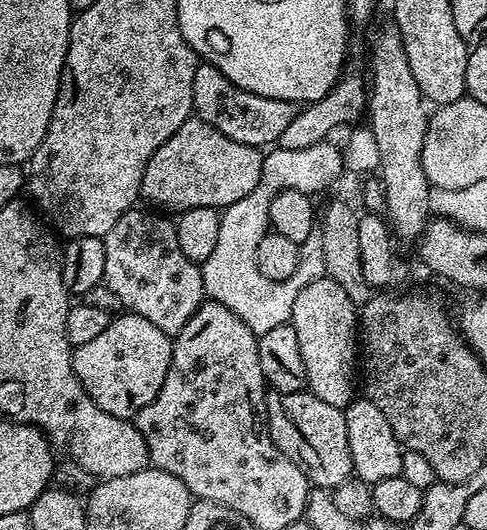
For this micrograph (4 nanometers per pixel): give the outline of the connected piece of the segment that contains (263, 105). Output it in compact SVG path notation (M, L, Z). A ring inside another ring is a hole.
M199 62L196 78L192 81L193 114L204 120L232 141L241 145L250 145L259 149L269 148L277 144L280 133L292 125L292 121L299 115L300 107L297 103L290 103L286 99L264 97L260 93L252 93L248 89L240 89L220 69L211 63ZM270 143L270 144L269 144Z

